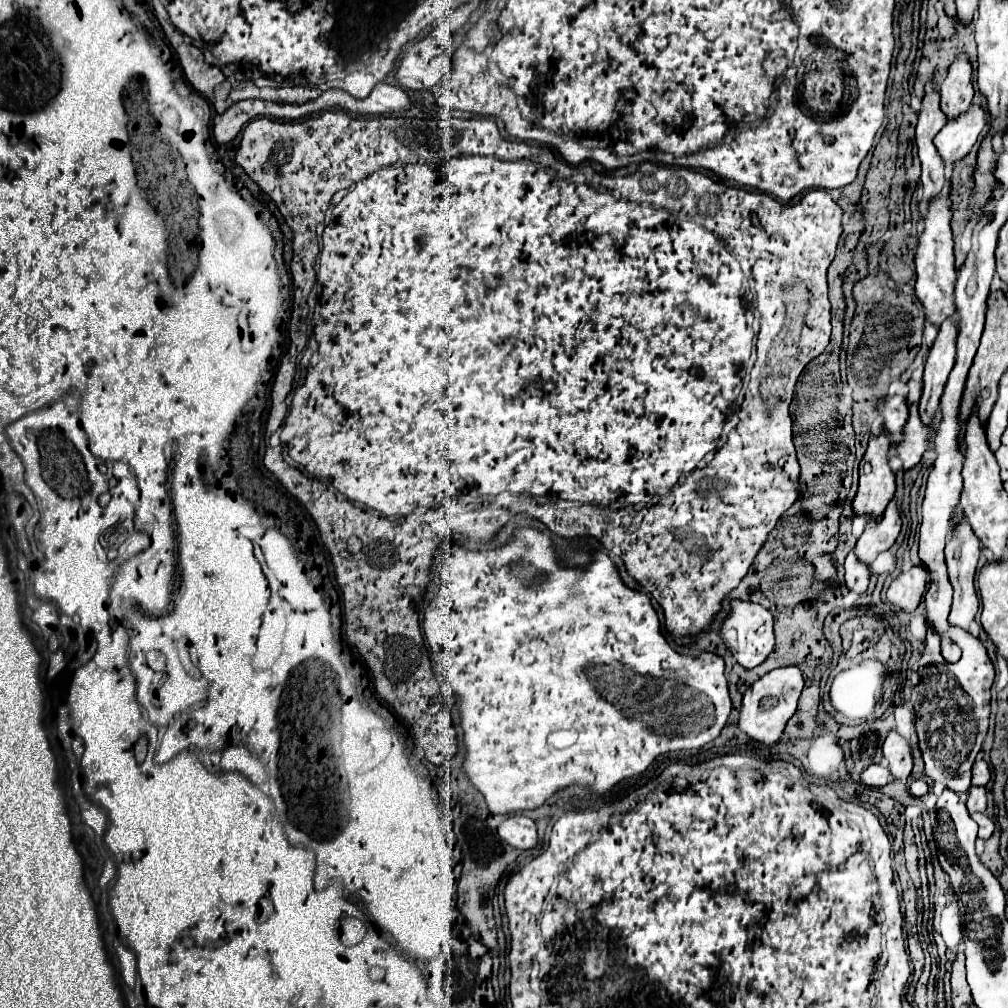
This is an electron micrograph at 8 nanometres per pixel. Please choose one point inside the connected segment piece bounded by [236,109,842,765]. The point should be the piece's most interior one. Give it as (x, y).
(507, 322)

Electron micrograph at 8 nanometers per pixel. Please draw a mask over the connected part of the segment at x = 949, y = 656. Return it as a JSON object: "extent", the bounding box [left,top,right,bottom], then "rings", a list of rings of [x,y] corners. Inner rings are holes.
{"extent":[942,639,960,661],"rings":[[[944,639],[942,641],[942,655],[944,655],[946,661],[958,661],[960,659],[960,649],[952,641]]]}

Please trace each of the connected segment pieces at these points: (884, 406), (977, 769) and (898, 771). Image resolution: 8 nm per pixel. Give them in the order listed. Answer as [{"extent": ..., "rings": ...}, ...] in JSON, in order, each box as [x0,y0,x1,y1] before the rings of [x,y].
[{"extent":[876,395,908,441],"rings":[[[900,395],[888,397],[888,399],[880,399],[880,403],[876,403],[876,411],[880,413],[880,417],[884,419],[884,429],[900,441],[902,435],[902,427],[908,419],[908,407],[906,407],[906,399]]]},{"extent":[972,759,990,785],"rings":[[[976,759],[972,765],[972,785],[986,785],[990,779],[990,767],[984,759]]]},{"extent":[882,731,912,779],"rings":[[[892,731],[882,745],[884,761],[894,779],[908,777],[912,771],[912,751],[906,739],[902,739],[896,731]]]}]

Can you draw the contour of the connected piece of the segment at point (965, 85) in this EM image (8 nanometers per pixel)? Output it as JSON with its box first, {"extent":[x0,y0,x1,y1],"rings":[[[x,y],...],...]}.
{"extent":[940,55,972,119],"rings":[[[960,55],[950,65],[948,75],[940,85],[940,107],[948,119],[956,119],[964,111],[968,111],[972,97],[972,67],[968,57]]]}

